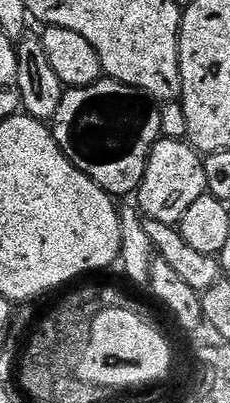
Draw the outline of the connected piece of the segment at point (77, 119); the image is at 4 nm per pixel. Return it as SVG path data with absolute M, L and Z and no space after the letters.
M103 78L94 84L79 88L66 88L60 98L60 107L56 109L52 121L52 131L60 150L92 182L99 184L111 197L126 196L137 193L142 185L144 170L155 144L162 136L160 130L161 107L151 100L145 92L121 84L118 80Z

